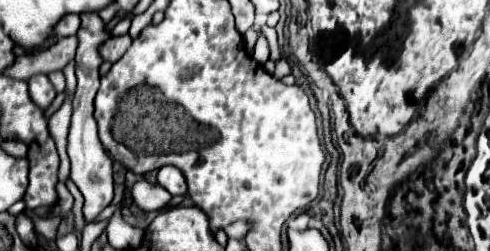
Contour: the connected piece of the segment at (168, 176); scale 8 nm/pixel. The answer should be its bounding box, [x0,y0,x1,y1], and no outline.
[157,165,187,195]

